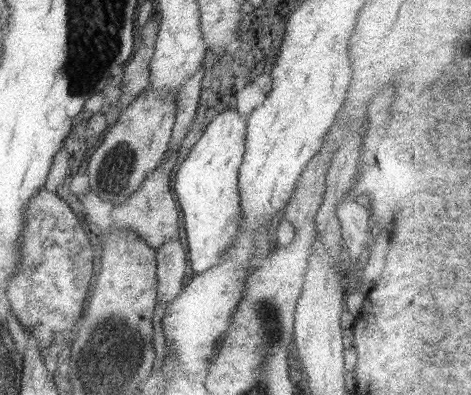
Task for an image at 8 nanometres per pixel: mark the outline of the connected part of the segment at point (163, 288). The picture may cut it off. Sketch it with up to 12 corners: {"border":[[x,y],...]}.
{"border":[[178,241],[157,250],[157,302],[182,293],[186,251]]}

